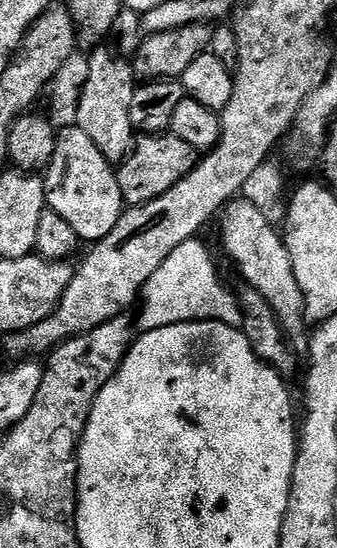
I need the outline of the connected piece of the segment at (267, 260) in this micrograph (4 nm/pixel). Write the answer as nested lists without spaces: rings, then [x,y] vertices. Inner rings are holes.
[[[242,201],[231,202],[220,214],[222,244],[226,248],[226,254],[238,265],[238,270],[246,281],[245,285],[260,292],[260,296],[268,300],[290,345],[295,351],[305,351],[308,346],[308,323],[304,308],[304,292],[296,280],[296,272],[292,269],[292,256],[288,256],[285,237],[254,201]]]

